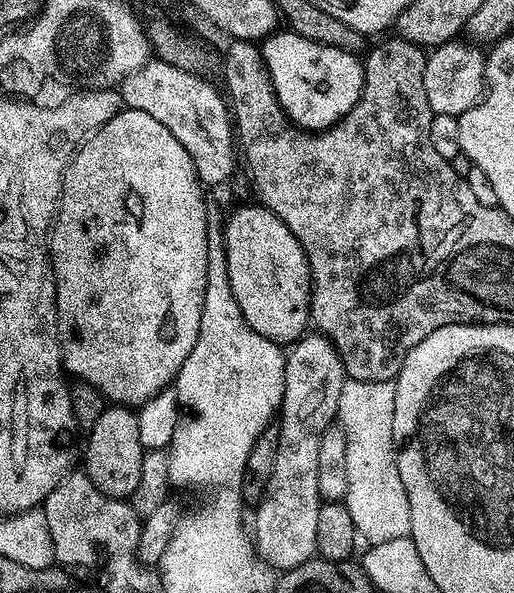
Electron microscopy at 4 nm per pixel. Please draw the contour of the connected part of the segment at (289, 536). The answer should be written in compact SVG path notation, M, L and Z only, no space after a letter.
M322 333L304 334L286 352L283 404L277 412L279 440L277 461L255 511L253 546L258 558L280 572L293 569L316 554L317 513L321 506L319 493L319 454L325 429L336 422L345 382L339 351Z

